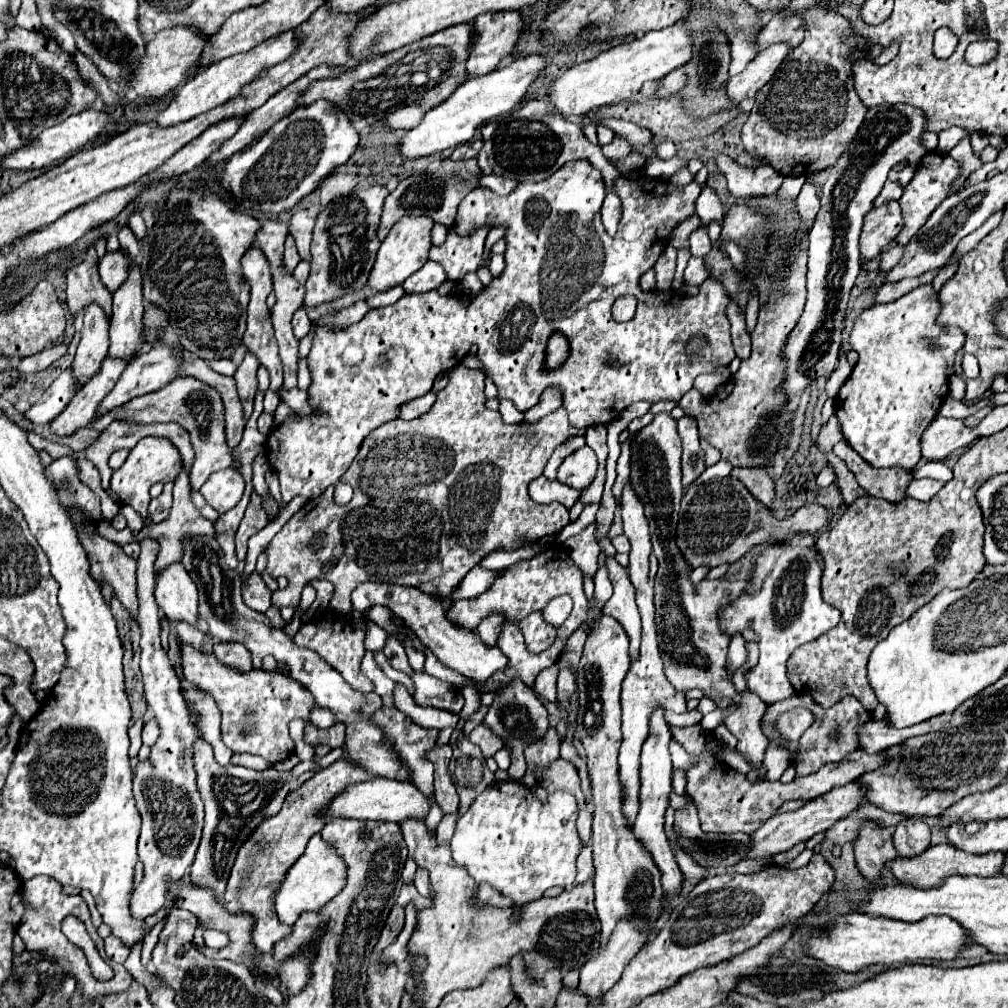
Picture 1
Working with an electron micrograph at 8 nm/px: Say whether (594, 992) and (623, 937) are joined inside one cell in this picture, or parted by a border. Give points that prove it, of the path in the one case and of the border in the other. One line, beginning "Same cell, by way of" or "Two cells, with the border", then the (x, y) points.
Same cell, by way of (606, 965)

